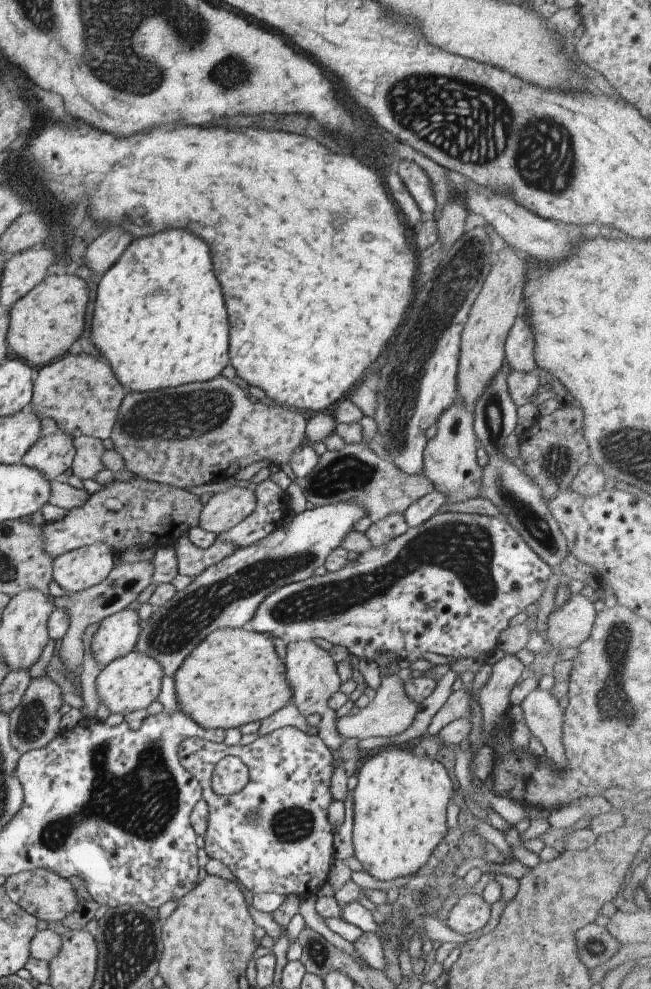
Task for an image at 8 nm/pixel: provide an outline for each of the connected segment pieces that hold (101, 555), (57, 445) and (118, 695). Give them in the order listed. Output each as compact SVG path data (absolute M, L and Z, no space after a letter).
M98 542L58 556L53 561L53 579L70 594L80 593L106 580L114 567L112 550Z
M57 430L34 442L34 446L22 456L20 464L36 468L48 480L54 480L72 466L74 454L74 437Z
M132 651L124 658L116 658L100 671L96 680L98 702L104 704L110 710L110 714L123 716L136 710L146 709L152 702L158 701L164 675L162 664L158 664L158 660Z

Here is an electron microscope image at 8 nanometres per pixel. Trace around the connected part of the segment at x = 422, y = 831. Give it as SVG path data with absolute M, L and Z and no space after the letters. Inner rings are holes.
M388 746L366 757L356 772L358 784L352 794L354 856L364 872L379 881L418 875L449 829L446 807L454 784L442 762L422 758L417 752L412 746Z

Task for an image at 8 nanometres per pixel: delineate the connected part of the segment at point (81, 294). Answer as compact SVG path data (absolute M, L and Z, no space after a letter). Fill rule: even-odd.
M46 275L20 300L9 308L8 347L28 366L39 368L69 353L70 346L84 332L84 316L90 292L86 281L78 275Z

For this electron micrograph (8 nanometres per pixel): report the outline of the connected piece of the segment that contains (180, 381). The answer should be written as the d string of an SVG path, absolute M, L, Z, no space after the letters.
M162 230L128 244L116 264L98 283L90 338L108 360L118 382L130 392L150 392L201 383L222 374L228 364L230 322L222 286L214 272L208 244L186 230Z

